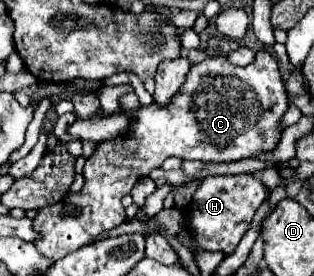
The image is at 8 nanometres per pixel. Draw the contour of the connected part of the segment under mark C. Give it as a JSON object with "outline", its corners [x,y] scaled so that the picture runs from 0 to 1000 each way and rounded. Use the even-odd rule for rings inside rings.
{"outline":[[[828,181],[803,232],[790,239],[745,239],[713,203],[656,210],[631,232],[618,232],[592,275],[592,297],[580,319],[541,355],[541,377],[471,377],[446,384],[433,399],[401,406],[408,420],[408,471],[357,507],[331,507],[306,522],[299,558],[268,594],[268,674],[255,696],[210,696],[210,710],[185,739],[159,739],[134,761],[121,761],[108,804],[108,841],[121,841],[121,870],[102,884],[115,906],[153,935],[153,942],[191,942],[197,928],[306,877],[325,848],[344,833],[382,819],[401,804],[401,761],[389,746],[389,710],[414,703],[420,674],[478,630],[478,616],[510,609],[516,587],[541,565],[580,572],[580,580],[650,580],[650,587],[752,587],[771,572],[796,572],[822,551],[854,551],[885,529],[892,478],[885,449],[898,413],[917,391],[917,348],[904,326],[904,297],[892,275],[885,217],[847,188]],[[210,746],[236,746],[236,783],[210,783]]]}

